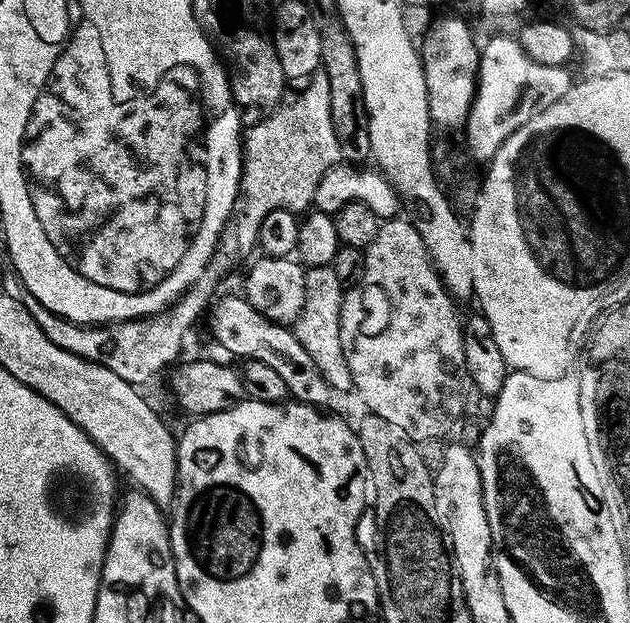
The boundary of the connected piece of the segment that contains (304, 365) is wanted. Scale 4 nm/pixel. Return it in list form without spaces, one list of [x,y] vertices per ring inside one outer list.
[[[244,296],[225,297],[212,306],[207,317],[207,325],[213,328],[213,337],[233,357],[241,357],[242,362],[258,361],[267,363],[287,383],[289,396],[294,402],[314,407],[326,407],[335,398],[335,391],[327,383],[323,371],[315,365],[315,359],[307,353],[307,347],[299,343],[292,328],[275,323],[259,311]]]

